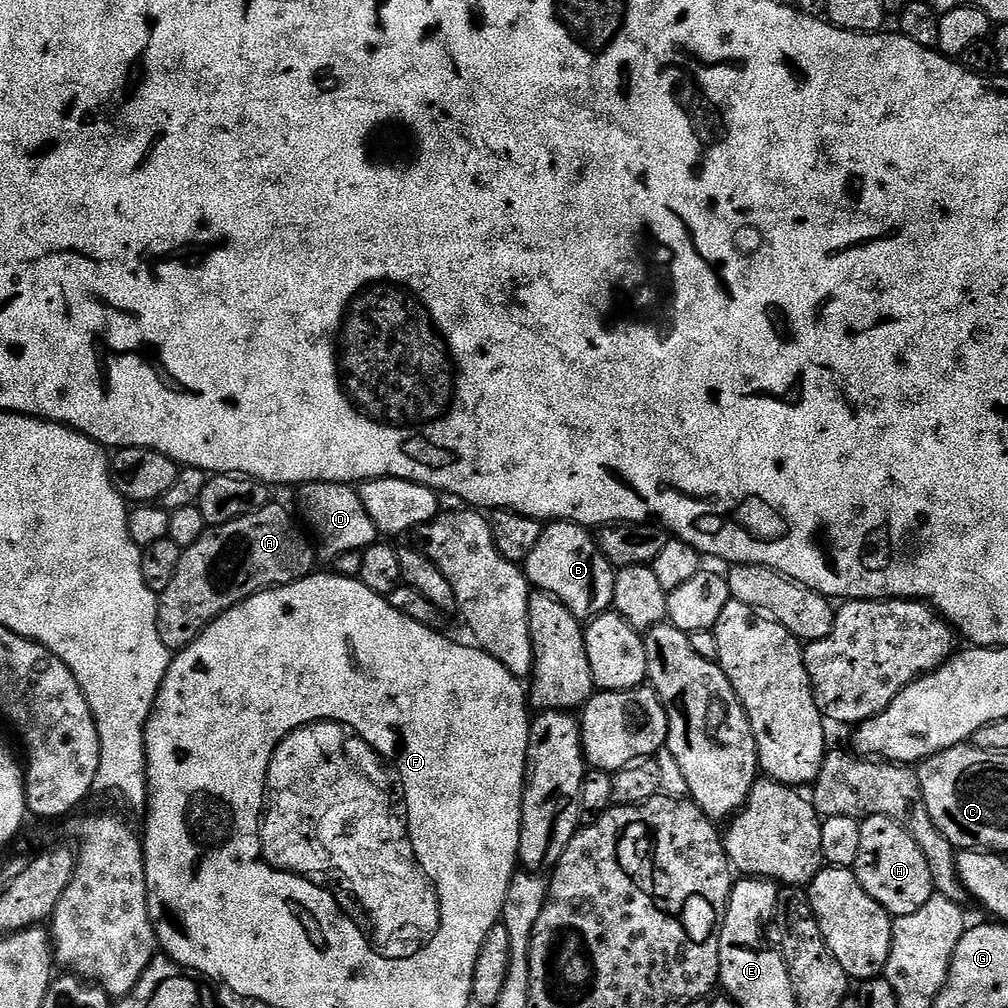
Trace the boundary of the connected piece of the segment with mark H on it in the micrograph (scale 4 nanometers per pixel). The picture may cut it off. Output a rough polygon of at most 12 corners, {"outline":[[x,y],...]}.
{"outline":[[889,816],[860,820],[854,871],[893,918],[934,889],[926,854]]}

